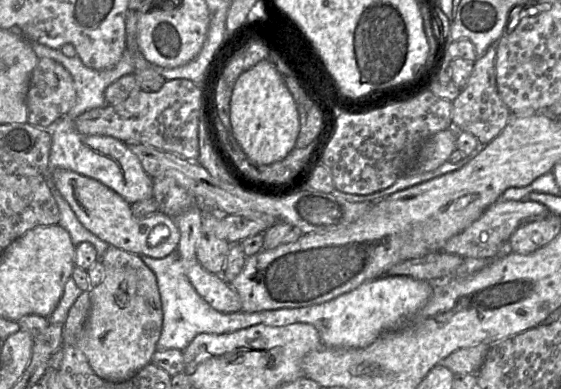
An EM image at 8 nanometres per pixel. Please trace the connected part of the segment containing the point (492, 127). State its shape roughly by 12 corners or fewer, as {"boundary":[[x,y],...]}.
{"boundary":[[497,43],[473,63],[451,102],[451,122],[481,146],[506,126]]}

